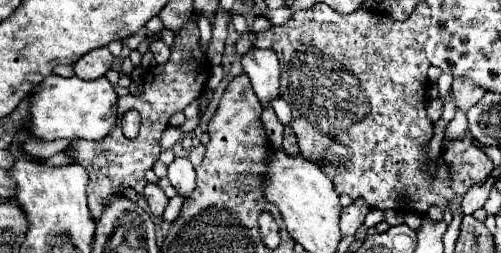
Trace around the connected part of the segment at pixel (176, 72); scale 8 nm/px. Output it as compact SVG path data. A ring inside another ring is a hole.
M190 18L180 32L176 32L174 44L172 44L170 60L162 66L150 66L146 68L146 74L142 76L142 94L140 96L120 96L118 98L118 120L130 110L136 108L142 116L140 134L134 140L128 140L122 134L122 126L116 124L114 132L108 132L102 140L90 142L90 140L76 140L70 142L68 154L74 158L76 164L82 164L88 172L88 208L94 220L102 214L106 208L106 202L110 204L110 198L118 192L128 192L128 188L134 188L136 194L142 194L146 186L146 170L154 166L160 154L160 138L164 128L168 126L168 118L174 112L182 112L194 98L198 98L206 90L206 82L210 78L210 62L204 56L204 50L200 46L200 30L196 24L196 18ZM168 96L168 98L166 98ZM168 100L168 104L166 104Z

